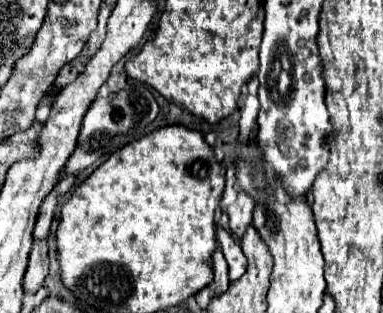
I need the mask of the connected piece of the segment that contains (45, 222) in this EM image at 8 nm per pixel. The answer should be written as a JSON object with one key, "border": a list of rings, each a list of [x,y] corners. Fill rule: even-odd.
{"border":[[[50,194],[50,196],[44,198],[44,204],[40,206],[40,212],[38,212],[38,218],[36,218],[36,226],[34,226],[34,232],[32,232],[34,240],[44,240],[48,236],[56,204],[58,204],[58,196]]]}

